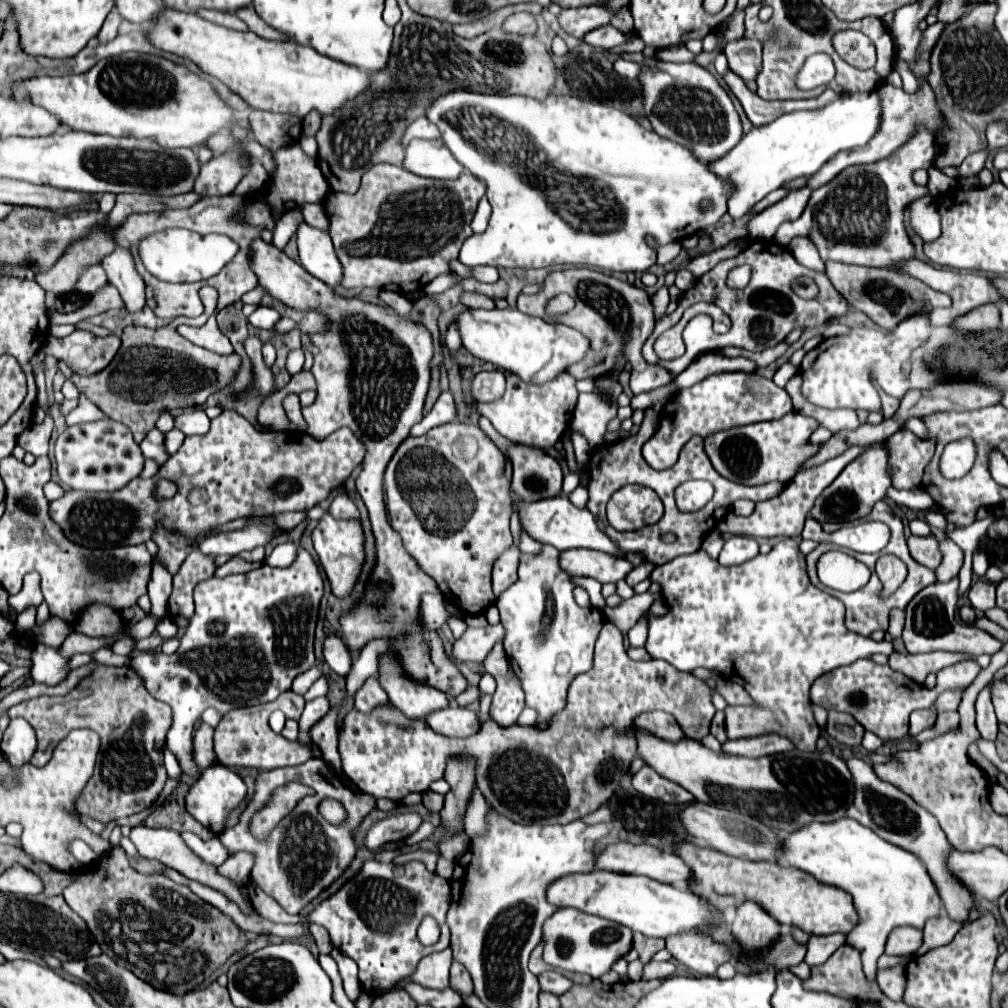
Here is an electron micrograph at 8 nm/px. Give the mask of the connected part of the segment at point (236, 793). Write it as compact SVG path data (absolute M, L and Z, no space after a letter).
M212 765L204 769L202 775L196 779L196 783L190 787L190 793L186 795L186 809L206 829L210 829L214 835L220 835L226 829L228 815L246 799L246 793L248 787L236 773L232 773L222 765Z

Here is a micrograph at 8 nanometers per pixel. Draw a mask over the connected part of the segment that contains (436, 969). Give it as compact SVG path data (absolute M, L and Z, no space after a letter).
M444 949L440 953L432 953L424 959L420 959L416 971L396 983L390 991L400 991L406 987L406 983L418 983L428 989L446 989L448 987L448 969L452 963L452 949Z

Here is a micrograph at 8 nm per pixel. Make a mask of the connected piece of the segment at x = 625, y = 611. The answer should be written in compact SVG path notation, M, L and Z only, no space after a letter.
M654 593L634 595L632 599L624 601L622 605L618 605L618 607L614 607L614 609L606 607L602 613L606 615L606 619L612 619L616 625L620 625L620 627L622 627L622 633L628 633L628 631L636 625L636 621L640 619L640 615L642 615L644 611L648 611L650 605L652 605L656 599L658 599L658 595L654 595Z

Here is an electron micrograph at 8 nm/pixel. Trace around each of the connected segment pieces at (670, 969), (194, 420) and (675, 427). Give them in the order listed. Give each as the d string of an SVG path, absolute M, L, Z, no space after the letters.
M650 961L646 967L644 967L644 973L642 973L642 979L640 981L650 981L650 979L668 979L676 973L676 965L672 961L666 961L666 963L656 963L656 961Z
M186 409L174 413L174 427L184 435L200 435L210 429L210 419L206 413L202 413L202 409Z
M716 373L698 381L688 389L680 389L670 401L670 405L660 411L660 427L658 431L644 443L642 455L654 469L668 469L678 461L680 449L694 435L710 435L710 431L718 431L724 427L738 427L756 421L772 421L790 413L792 401L790 395L774 385L774 381L760 377L756 373Z

